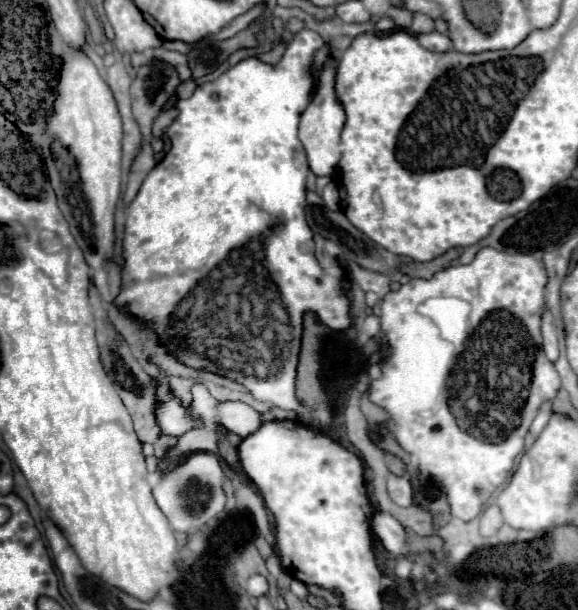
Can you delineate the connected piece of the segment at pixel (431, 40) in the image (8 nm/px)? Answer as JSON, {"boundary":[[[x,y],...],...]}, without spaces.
{"boundary":[[[428,32],[428,34],[422,34],[422,36],[416,36],[420,40],[420,44],[430,50],[430,52],[448,52],[452,50],[452,44],[450,44],[450,38],[446,34],[440,34],[440,32]]]}

